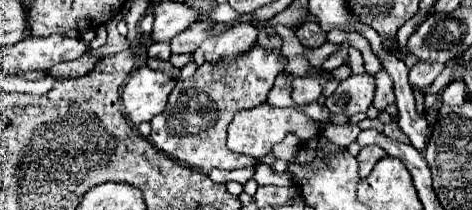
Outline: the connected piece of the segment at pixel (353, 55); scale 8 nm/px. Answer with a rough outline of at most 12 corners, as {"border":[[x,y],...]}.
{"border":[[349,47],[353,73],[363,73],[363,57],[359,49]]}

